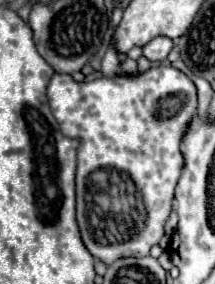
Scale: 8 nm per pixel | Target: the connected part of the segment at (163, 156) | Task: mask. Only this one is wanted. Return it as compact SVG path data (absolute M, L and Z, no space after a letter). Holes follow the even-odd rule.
M168 64L130 78L114 76L92 82L74 82L68 74L54 74L48 84L48 100L62 134L80 142L76 170L76 220L84 246L106 266L116 258L146 256L164 236L164 224L172 210L174 188L184 166L180 142L188 122L196 116L194 82L184 72ZM160 108L164 108L164 112L180 110L170 118L160 118Z

